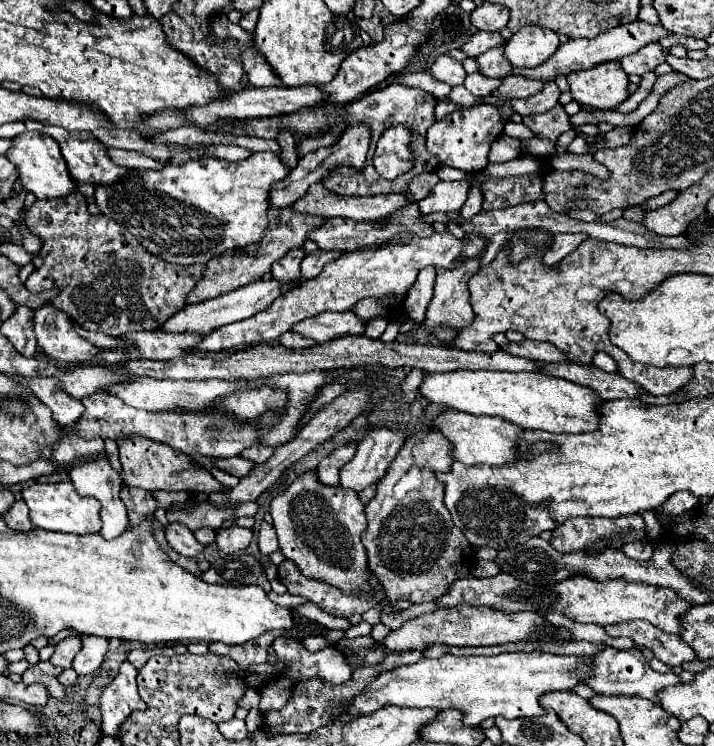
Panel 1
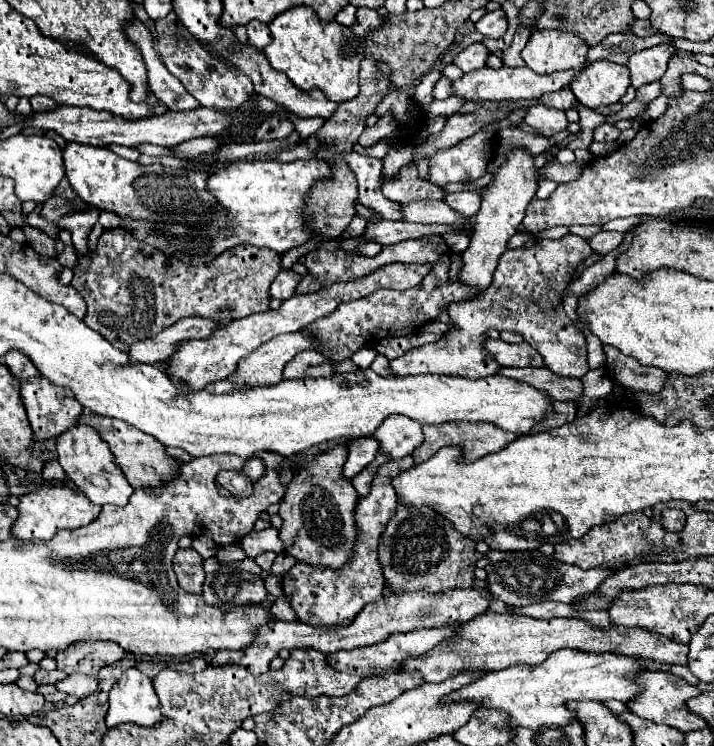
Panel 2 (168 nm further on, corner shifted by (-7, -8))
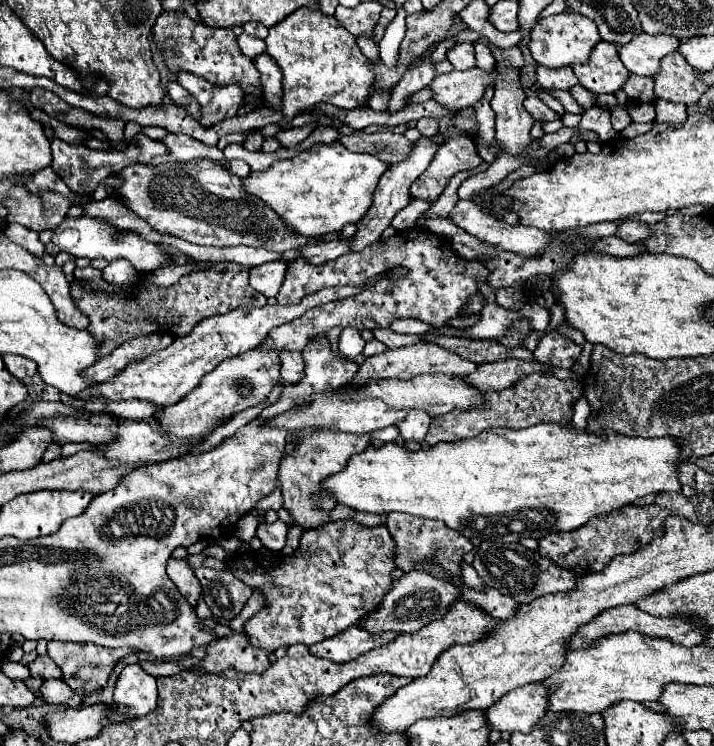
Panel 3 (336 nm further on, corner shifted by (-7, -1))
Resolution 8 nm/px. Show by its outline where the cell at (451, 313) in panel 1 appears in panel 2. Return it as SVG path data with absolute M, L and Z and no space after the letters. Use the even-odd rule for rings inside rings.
M513 148L509 152L507 160L495 172L489 186L485 188L481 210L475 216L475 226L473 226L475 232L471 236L471 244L463 252L463 268L459 272L459 280L463 280L465 284L477 286L479 290L489 288L491 276L497 268L497 260L507 250L507 240L513 234L517 234L521 220L523 220L523 212L539 188L537 186L537 168L533 164L533 158L535 156L531 152L527 152L523 148Z

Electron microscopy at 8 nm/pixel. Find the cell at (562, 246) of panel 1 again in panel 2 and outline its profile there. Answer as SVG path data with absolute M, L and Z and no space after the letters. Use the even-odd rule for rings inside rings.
M599 232L593 238L589 238L589 246L595 252L611 252L619 248L625 240L625 232Z

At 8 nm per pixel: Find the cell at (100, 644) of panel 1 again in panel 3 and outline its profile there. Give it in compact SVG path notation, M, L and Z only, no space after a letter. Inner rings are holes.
M47 679L39 693L49 705L67 705L67 707L79 707L83 701L83 695L75 693L67 683L61 679Z

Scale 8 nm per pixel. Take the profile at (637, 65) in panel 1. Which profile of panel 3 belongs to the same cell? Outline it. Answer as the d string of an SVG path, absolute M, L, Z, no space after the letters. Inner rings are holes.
M639 33L633 41L619 47L619 57L633 75L653 77L659 71L661 59L677 51L679 45L679 39L673 35Z

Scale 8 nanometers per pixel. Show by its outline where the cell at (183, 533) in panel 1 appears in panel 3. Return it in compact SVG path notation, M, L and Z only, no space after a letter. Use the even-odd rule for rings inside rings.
M171 557L169 565L167 565L167 575L177 585L177 589L183 593L183 597L195 607L201 597L201 585L199 585L199 579L195 577L193 567L187 563L187 559Z

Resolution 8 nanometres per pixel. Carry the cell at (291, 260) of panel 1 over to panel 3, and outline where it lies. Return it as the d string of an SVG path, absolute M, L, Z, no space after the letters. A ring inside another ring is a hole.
M271 261L271 263L263 263L259 267L251 269L251 287L259 293L263 293L265 297L275 297L283 285L283 277L287 271L287 263L285 261Z

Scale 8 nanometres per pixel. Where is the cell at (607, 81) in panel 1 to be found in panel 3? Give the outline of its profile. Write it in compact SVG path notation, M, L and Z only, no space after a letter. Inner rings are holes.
M607 41L597 43L591 51L589 61L583 65L575 65L573 71L579 83L595 95L615 93L629 79L627 67L619 61L617 47Z

